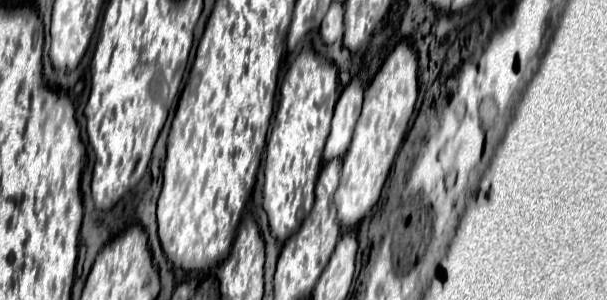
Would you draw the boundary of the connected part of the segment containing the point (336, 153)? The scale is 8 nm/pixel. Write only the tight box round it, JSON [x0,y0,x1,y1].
[325,77,365,161]

